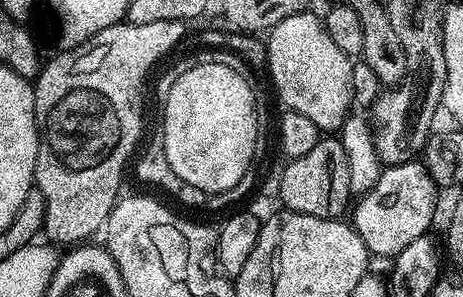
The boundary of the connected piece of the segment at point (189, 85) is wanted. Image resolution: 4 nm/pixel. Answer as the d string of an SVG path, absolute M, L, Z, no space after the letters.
M196 63L193 67L188 67L176 80L172 83L172 88L168 91L168 96L164 99L164 124L162 130L165 135L165 155L166 161L169 162L169 168L174 169L174 173L178 173L178 177L182 177L182 181L186 181L186 185L194 185L197 189L205 191L206 195L213 196L222 194L222 192L234 189L238 185L238 181L242 179L242 175L253 166L252 158L256 155L256 138L260 135L260 119L256 116L256 95L252 92L252 87L248 83L244 83L244 75L240 71L230 69L226 63Z

